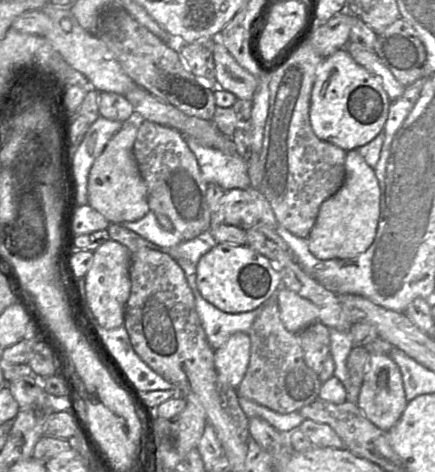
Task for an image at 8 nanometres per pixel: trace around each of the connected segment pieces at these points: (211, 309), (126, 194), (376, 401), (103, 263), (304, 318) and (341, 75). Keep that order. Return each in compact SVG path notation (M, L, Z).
M192 290L191 292L206 339L214 350L222 346L236 332L248 334L253 321L264 306L262 304L248 312L226 313L206 301L199 292L193 292Z
M135 116L129 122L122 122L122 128L110 138L102 152L95 158L88 174L88 204L111 224L137 221L150 211L147 186L133 154L138 125L142 121L145 120Z
M369 354L356 402L362 414L380 430L388 432L399 420L406 404L400 371L395 362L387 355Z
M108 239L93 251L92 264L83 277L86 303L100 326L114 329L123 325L130 293L129 267L132 253L121 243Z
M285 287L279 288L276 297L280 319L289 332L298 334L318 321L318 309L310 300Z
M346 49L323 59L313 83L309 121L317 138L344 151L356 150L383 130L390 100L381 83L351 57Z

